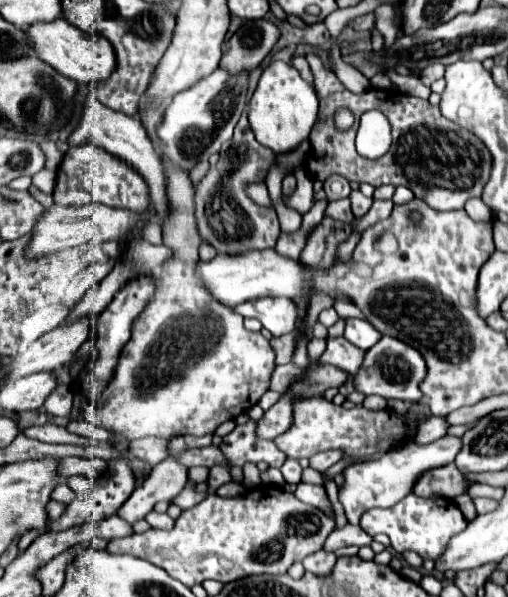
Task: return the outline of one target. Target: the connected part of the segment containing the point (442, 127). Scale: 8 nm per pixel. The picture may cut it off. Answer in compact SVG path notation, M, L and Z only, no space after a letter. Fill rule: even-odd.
M314 52L306 54L306 60L310 64L314 88L320 100L318 118L308 136L312 150L306 160L306 168L314 180L324 182L330 174L342 174L348 180L368 182L374 188L382 184L406 186L416 198L422 198L434 210L460 210L468 198L482 194L482 188L490 178L490 154L482 142L474 138L474 134L442 118L438 106L430 106L428 100L400 94L396 90L384 94L380 88L368 88L362 94L354 94L344 88L336 74L326 68ZM338 106L350 108L356 116L356 124L348 132L334 130L332 116ZM366 110L380 110L392 126L392 146L376 160L368 160L354 150L358 122Z

